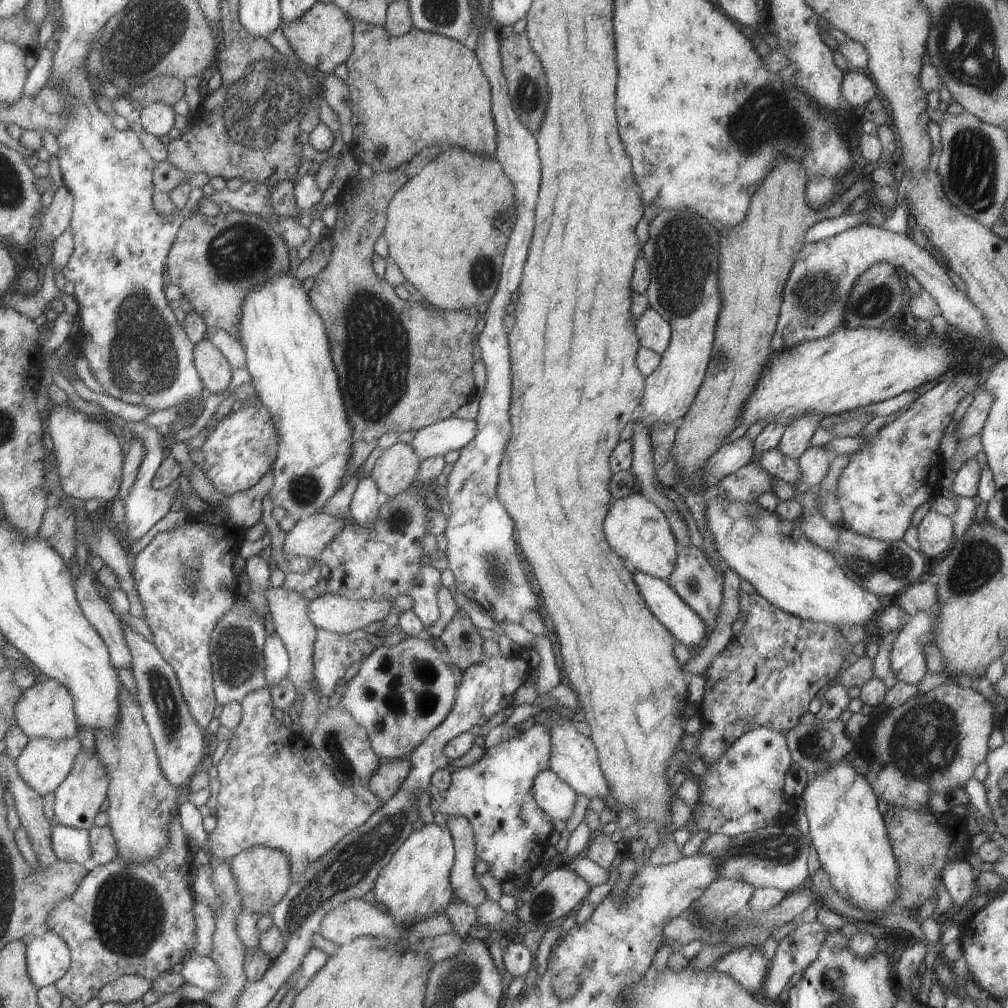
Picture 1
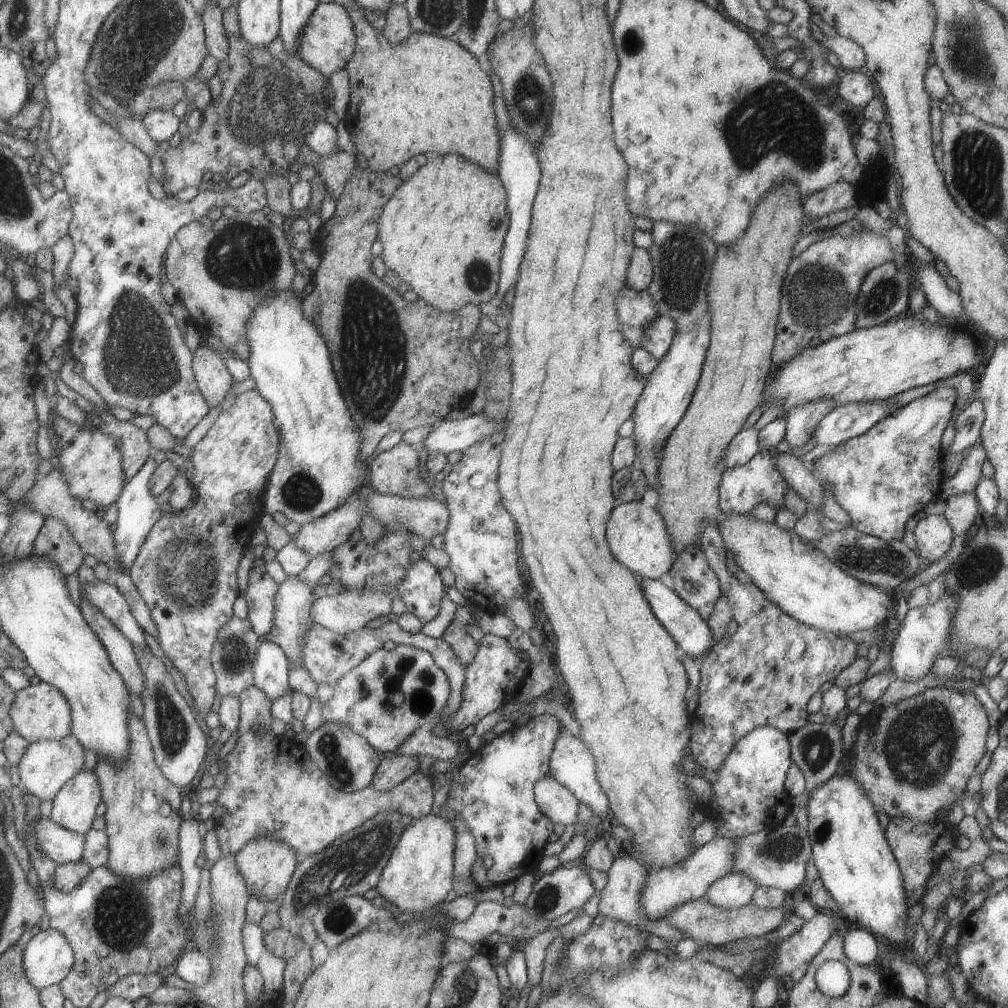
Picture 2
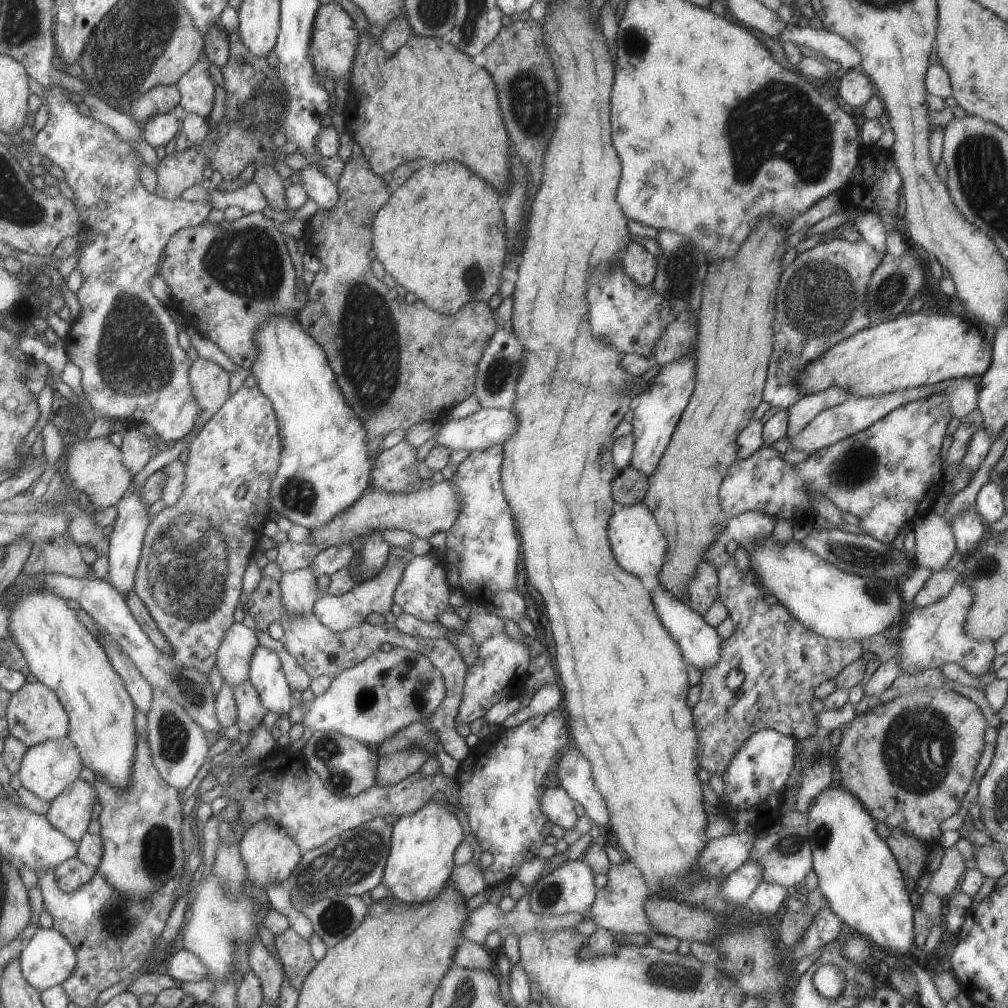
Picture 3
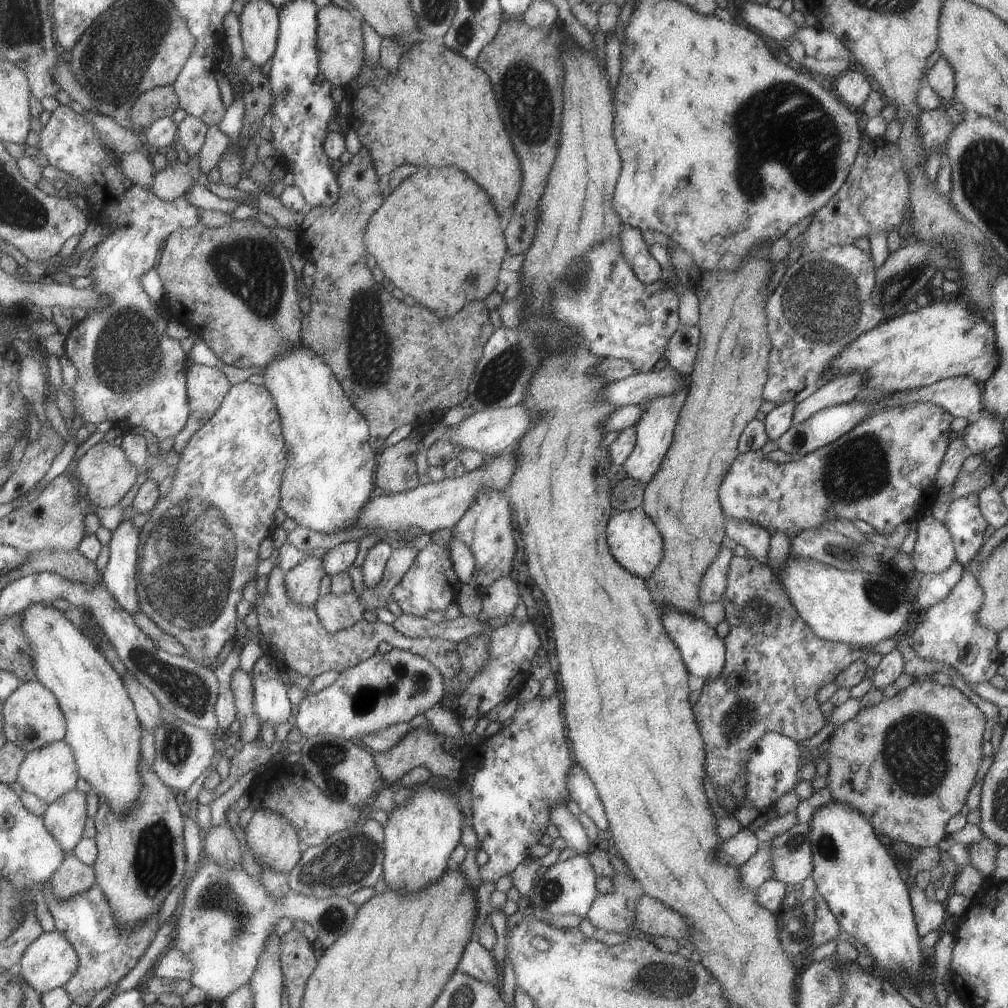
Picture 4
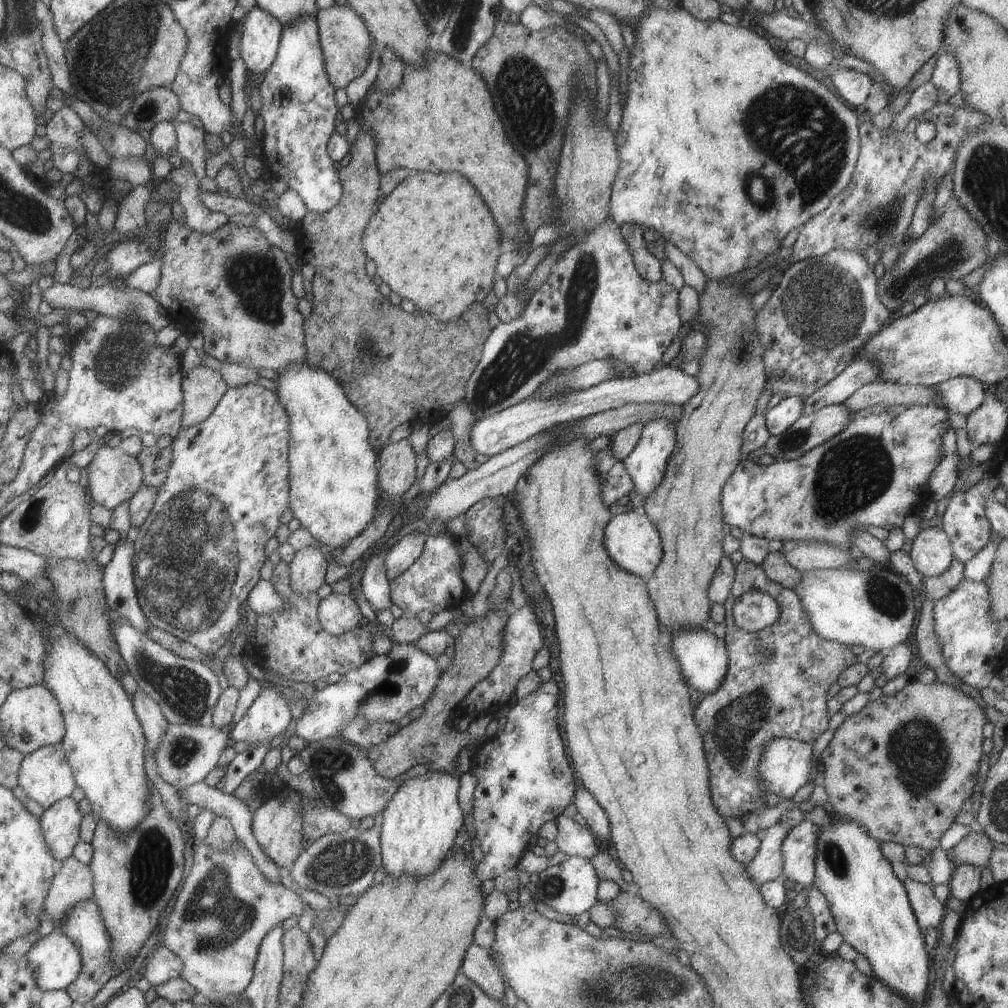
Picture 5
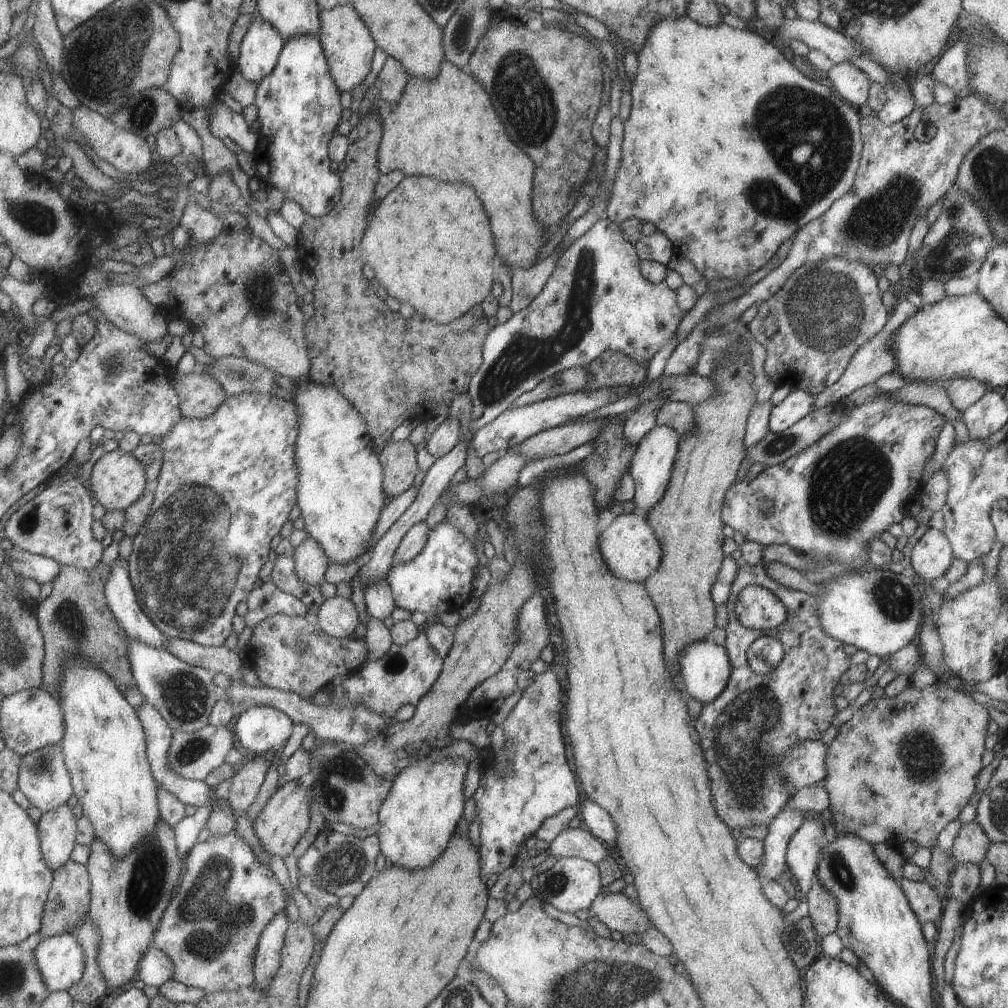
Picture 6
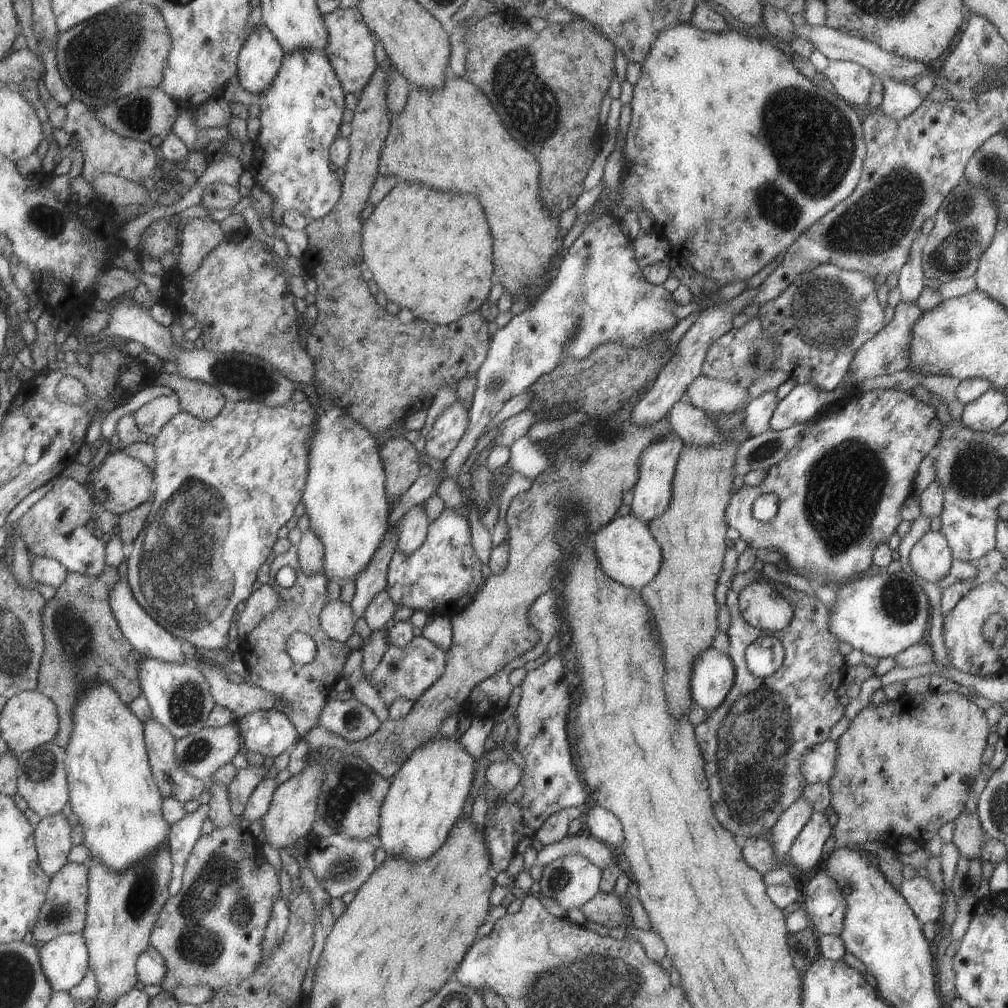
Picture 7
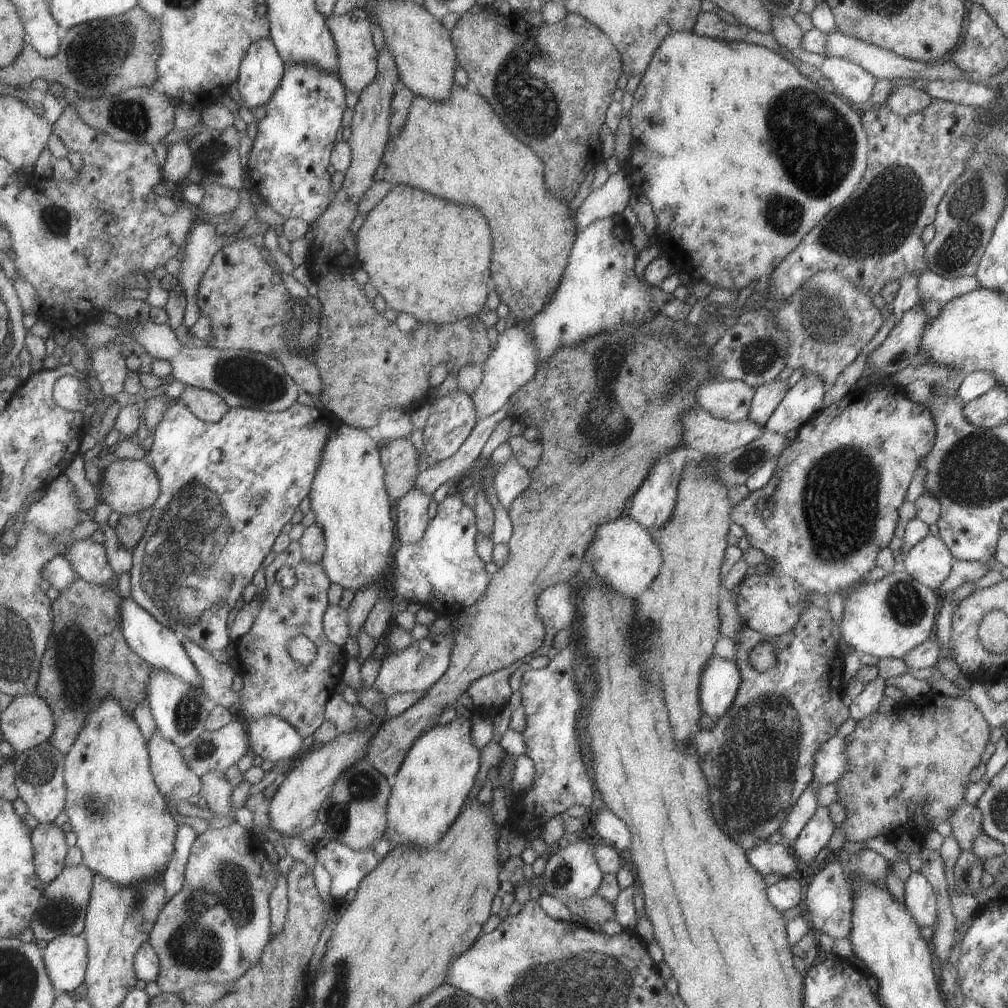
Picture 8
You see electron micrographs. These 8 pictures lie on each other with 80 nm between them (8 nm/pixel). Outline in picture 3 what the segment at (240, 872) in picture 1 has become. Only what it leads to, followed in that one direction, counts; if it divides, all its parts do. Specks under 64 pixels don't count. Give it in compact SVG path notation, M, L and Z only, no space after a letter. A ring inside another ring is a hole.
M267 819L253 823L243 832L237 845L248 883L263 889L268 885L284 883L302 853L293 839L286 835L284 828Z

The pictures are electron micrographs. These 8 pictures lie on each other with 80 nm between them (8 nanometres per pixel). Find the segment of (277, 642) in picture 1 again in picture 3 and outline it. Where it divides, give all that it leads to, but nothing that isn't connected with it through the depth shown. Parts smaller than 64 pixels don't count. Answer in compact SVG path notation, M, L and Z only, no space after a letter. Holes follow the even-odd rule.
M257 645L250 660L248 681L257 691L266 712L287 714L292 705L291 689L287 684L278 654L270 647Z

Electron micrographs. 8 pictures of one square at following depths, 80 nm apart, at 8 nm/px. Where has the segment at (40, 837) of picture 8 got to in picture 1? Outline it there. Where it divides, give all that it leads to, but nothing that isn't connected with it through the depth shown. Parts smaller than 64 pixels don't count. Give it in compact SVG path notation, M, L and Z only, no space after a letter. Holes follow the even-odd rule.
M80 748L75 755L71 770L54 790L53 818L61 825L88 831L93 823L93 818L105 800L108 789L108 776L105 765L99 760L96 751L89 752Z

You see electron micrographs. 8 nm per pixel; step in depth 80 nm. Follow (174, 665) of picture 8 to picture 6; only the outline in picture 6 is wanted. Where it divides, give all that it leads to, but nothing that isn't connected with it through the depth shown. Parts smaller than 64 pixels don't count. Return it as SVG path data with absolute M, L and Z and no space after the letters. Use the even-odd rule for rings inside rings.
M115 560L111 565L111 572L107 576L104 588L105 603L112 616L117 620L118 626L124 631L129 640L144 642L151 648L167 650L167 636L155 628L155 624L147 619L143 610L135 600L127 572L126 562Z

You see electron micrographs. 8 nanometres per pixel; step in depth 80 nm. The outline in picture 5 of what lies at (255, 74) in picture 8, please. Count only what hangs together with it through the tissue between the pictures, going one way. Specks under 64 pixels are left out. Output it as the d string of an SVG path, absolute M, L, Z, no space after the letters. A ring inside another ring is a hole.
M256 4L245 14L238 15L241 21L239 52L249 75L263 73L275 58L282 24L271 13L259 8Z

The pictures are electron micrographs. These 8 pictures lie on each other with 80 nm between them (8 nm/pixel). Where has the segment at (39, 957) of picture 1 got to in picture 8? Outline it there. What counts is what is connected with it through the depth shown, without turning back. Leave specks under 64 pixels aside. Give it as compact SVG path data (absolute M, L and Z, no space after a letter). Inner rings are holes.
M61 935L47 943L43 963L56 992L68 993L83 983L87 967L86 953L82 935Z

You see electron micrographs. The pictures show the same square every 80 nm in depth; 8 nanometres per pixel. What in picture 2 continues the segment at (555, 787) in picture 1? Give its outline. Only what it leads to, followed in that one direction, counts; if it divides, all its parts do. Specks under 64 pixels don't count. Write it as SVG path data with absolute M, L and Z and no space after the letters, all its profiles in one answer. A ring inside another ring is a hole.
M545 775L534 782L533 803L551 822L563 826L575 822L579 800L553 776Z

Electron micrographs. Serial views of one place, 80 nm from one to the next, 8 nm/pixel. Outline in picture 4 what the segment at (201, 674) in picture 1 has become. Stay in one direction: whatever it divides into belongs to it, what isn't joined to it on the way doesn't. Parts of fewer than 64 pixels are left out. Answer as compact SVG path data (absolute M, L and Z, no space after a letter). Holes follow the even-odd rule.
M248 381L236 383L229 387L227 394L223 397L219 408L211 415L199 430L196 430L187 441L184 449L179 453L179 464L175 476L168 489L167 496L159 499L152 511L150 518L140 528L138 534L138 572L135 575L136 595L138 596L138 608L141 609L165 634L172 636L179 642L181 650L185 650L187 658L210 668L211 663L217 658L217 654L227 640L236 634L237 616L235 615L235 604L241 600L241 591L249 580L255 580L255 567L259 559L257 549L259 543L269 537L273 530L273 512L278 507L280 480L286 463L286 446L281 434L281 423L279 413L275 408L271 395L262 385L254 385Z

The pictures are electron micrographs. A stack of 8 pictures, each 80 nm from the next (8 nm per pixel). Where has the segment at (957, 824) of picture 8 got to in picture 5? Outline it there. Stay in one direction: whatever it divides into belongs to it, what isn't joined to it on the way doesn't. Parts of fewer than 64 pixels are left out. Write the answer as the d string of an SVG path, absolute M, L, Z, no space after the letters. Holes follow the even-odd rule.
M976 825L974 829L952 846L954 864L969 863L978 866L981 870L989 866L989 857L995 843Z

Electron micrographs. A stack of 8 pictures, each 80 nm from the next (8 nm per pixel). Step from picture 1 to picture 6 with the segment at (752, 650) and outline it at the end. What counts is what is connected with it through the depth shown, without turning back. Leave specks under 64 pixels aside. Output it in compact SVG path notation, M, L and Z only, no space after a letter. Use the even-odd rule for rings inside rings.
M762 563L738 567L724 605L727 615L724 647L731 672L725 688L716 698L702 704L699 716L694 718L694 727L707 762L717 816L730 829L747 828L770 822L775 816L773 808L785 800L777 780L778 758L786 748L801 741L819 741L825 729L833 724L837 711L831 691L851 662L843 651L843 643L827 636L819 626L813 596L772 581ZM747 585L765 587L783 603L787 609L786 619L778 627L769 632L757 632L745 630L737 622L734 611L737 593ZM761 636L777 639L783 649L779 664L762 675L755 674L746 659L749 643ZM771 802L774 804L769 806Z

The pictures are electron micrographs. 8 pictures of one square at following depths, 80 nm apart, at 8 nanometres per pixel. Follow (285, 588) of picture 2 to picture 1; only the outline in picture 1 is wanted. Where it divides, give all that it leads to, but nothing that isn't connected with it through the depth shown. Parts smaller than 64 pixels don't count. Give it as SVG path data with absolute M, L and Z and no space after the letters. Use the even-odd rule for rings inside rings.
M267 587L264 590L266 605L269 612L269 629L277 633L285 645L288 654L287 683L296 690L296 697L301 696L298 720L301 725L299 736L307 739L313 732L318 719L319 705L321 704L320 689L314 677L312 652L314 651L316 628L307 616L307 601L303 600L300 593L286 591L281 587Z

